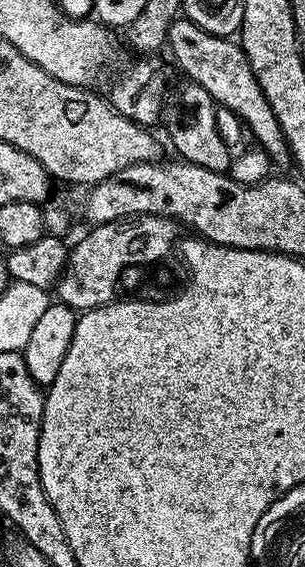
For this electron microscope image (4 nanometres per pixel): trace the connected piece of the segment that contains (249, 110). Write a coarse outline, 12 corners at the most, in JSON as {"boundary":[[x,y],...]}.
{"boundary":[[178,17],[177,65],[240,118],[273,164],[289,162],[278,118],[239,42]]}

